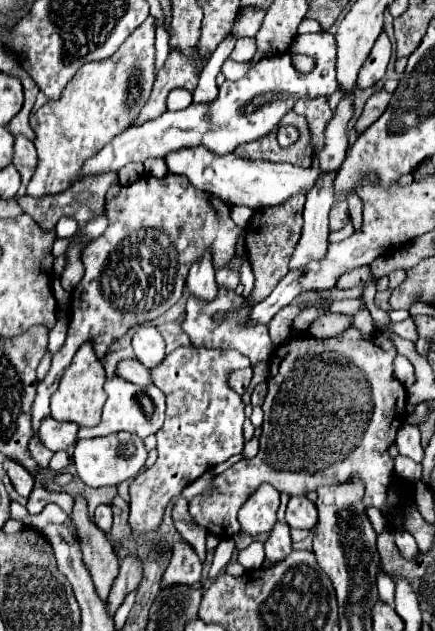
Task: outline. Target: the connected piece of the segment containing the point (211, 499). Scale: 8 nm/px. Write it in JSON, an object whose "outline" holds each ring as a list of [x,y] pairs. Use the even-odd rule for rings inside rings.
{"outline":[[[354,325],[330,339],[294,335],[288,343],[276,347],[268,359],[270,377],[268,393],[262,403],[264,425],[260,435],[260,451],[254,459],[242,459],[222,475],[216,475],[212,491],[188,503],[188,513],[192,519],[208,529],[208,533],[226,539],[240,531],[236,513],[262,483],[274,485],[280,493],[286,491],[288,495],[306,495],[322,485],[348,481],[352,473],[362,475],[366,483],[364,505],[384,509],[386,493],[394,485],[394,461],[388,455],[388,447],[394,443],[396,431],[406,417],[406,387],[394,375],[394,357],[396,347],[386,333],[376,331],[364,335]],[[344,395],[348,395],[352,401],[344,401]]]}

